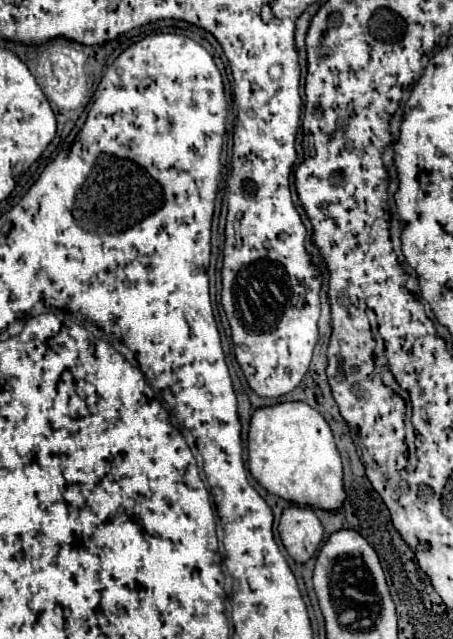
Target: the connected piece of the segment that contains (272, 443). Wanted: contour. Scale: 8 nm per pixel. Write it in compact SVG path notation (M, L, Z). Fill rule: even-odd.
M304 401L276 403L252 413L248 429L248 469L268 493L296 505L336 511L346 499L342 461L330 425Z

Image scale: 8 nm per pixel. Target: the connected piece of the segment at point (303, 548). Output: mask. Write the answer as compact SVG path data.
M288 507L278 523L280 539L296 563L308 561L323 541L324 530L318 517L308 507Z

